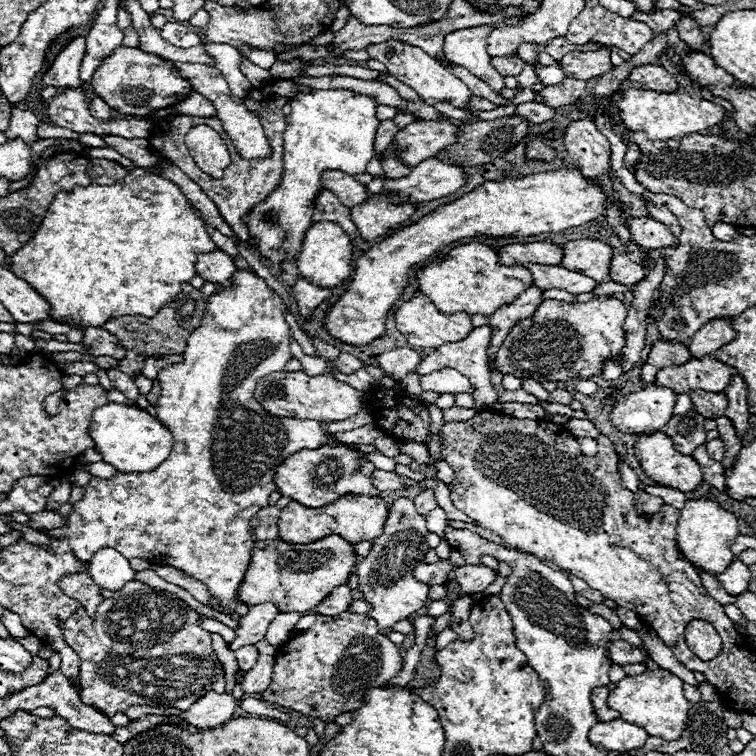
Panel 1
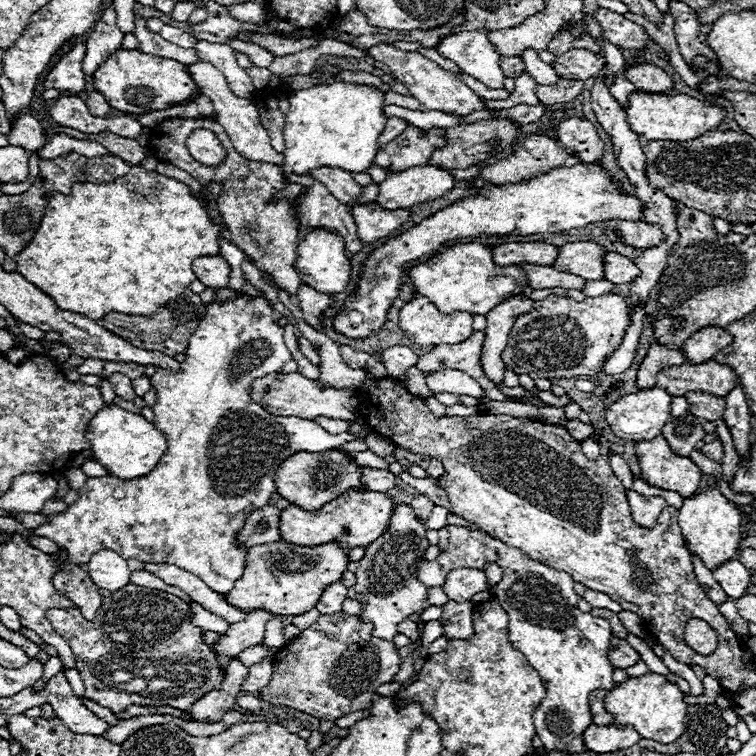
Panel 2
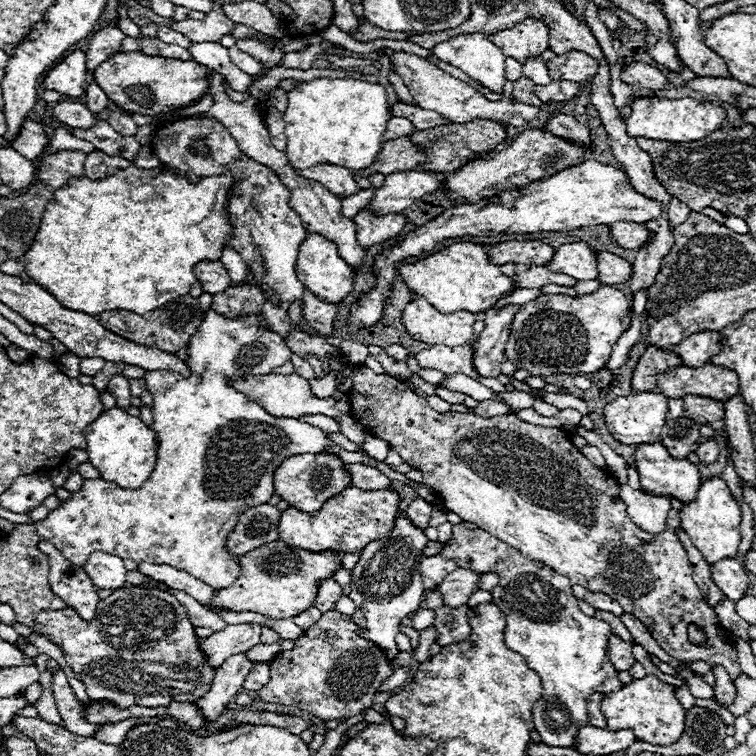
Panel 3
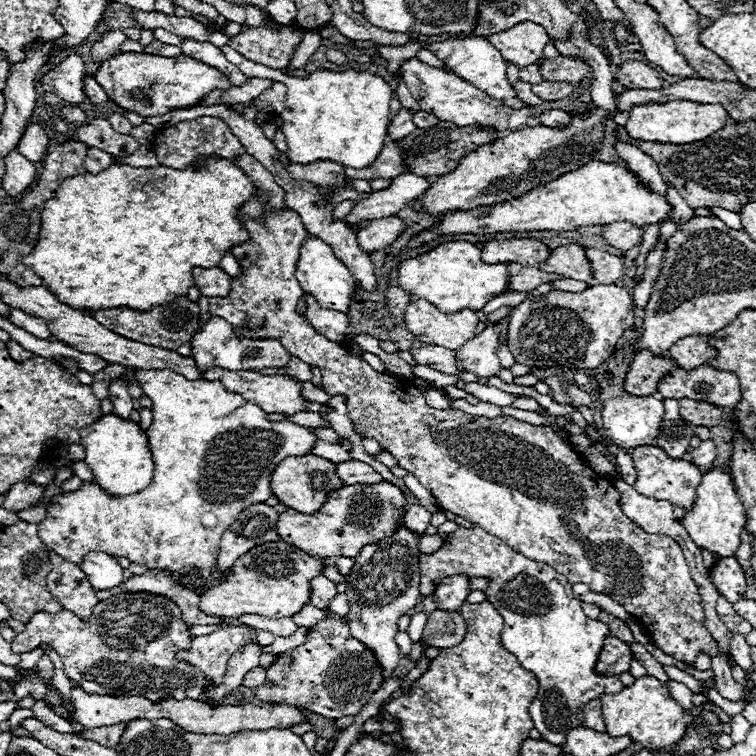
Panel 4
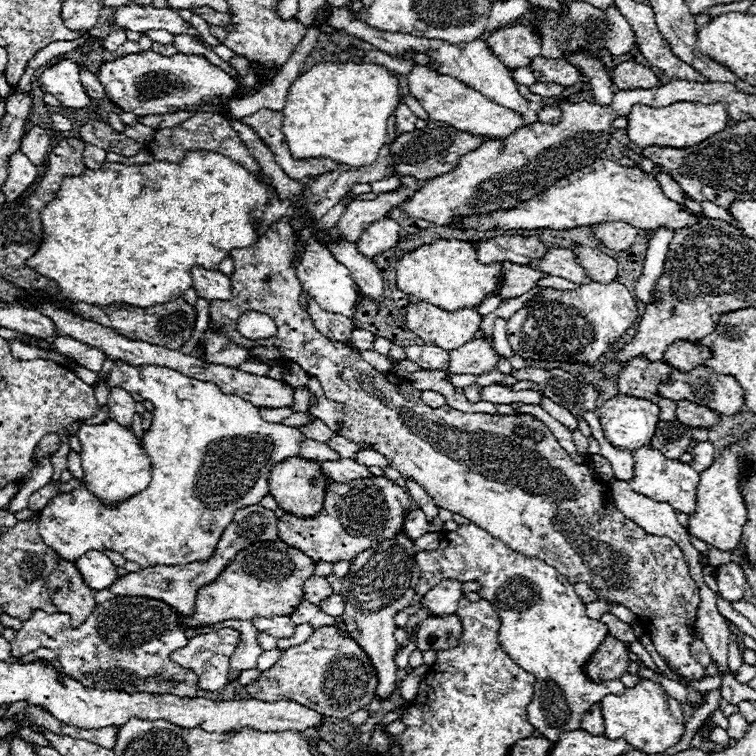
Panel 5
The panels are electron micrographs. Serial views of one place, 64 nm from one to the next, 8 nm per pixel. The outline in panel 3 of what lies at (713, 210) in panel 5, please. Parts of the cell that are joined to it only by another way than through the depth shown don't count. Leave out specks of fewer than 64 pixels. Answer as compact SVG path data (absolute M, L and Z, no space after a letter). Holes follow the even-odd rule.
M726 214L726 216L724 216L724 226L728 226L728 228L734 230L734 232L740 232L740 234L742 234L742 232L744 232L744 234L750 232L748 226L746 226L746 222L744 222L742 218L738 218L738 216L732 216L732 214Z

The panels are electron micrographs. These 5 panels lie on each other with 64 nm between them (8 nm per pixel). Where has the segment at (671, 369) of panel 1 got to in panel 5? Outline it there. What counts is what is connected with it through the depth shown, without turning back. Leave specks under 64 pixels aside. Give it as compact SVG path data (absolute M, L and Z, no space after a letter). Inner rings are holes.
M698 366L690 372L672 372L666 384L658 386L658 396L660 398L668 398L668 400L690 400L696 402L700 406L708 406L710 410L718 412L720 416L732 416L742 412L744 406L744 390L740 388L740 384L736 382L734 376L722 376L722 374L714 374L710 368L706 366Z

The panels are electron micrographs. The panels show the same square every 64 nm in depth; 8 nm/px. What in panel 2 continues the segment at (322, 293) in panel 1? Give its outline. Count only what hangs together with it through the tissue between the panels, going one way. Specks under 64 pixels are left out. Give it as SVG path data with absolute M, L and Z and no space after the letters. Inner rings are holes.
M302 284L300 292L298 292L298 300L300 300L300 308L304 314L304 320L312 326L312 328L322 328L322 312L326 308L332 306L332 298L328 294L316 292L314 288Z

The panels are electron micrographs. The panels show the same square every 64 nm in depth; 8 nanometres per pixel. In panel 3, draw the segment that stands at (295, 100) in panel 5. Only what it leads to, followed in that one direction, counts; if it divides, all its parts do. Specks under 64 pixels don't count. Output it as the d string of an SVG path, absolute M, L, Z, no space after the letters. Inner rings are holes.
M232 46L230 50L228 50L228 56L230 56L230 60L242 70L242 72L246 72L246 74L250 74L250 76L256 76L261 72L267 73L267 69L262 66L262 64L258 64L254 58L250 58L248 54L244 54L244 52L240 52L236 46ZM314 78L310 82L298 82L288 92L288 108L282 118L286 122L286 156L290 166L302 170L314 164L338 164L350 170L362 170L374 162L382 148L382 134L390 120L390 108L386 88L382 84L354 78Z

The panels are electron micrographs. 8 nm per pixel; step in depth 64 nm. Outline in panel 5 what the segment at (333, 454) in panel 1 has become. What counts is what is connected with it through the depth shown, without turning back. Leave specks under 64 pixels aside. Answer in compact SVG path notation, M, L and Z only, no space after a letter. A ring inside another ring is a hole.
M298 456L278 462L270 470L270 476L268 476L270 496L274 496L274 500L278 502L278 506L284 512L294 514L298 518L310 518L322 510L322 502L324 502L324 494L326 494L324 490L328 484L330 484L330 480L320 472L318 462L310 462L310 460L304 460Z

